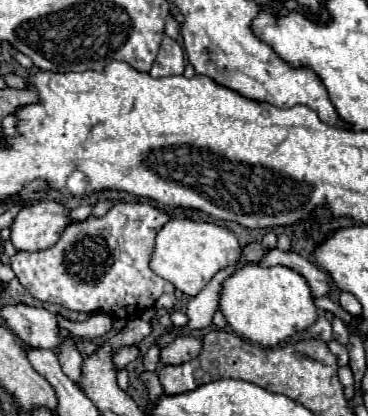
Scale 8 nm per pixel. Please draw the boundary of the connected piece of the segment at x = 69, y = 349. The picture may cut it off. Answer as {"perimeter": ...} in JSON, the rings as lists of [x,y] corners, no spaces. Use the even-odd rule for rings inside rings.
{"perimeter":[[[65,338],[57,348],[57,358],[59,358],[59,364],[63,368],[63,372],[73,380],[73,382],[79,382],[79,374],[81,374],[81,352],[77,350],[75,346],[75,338]]]}

